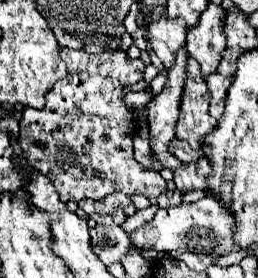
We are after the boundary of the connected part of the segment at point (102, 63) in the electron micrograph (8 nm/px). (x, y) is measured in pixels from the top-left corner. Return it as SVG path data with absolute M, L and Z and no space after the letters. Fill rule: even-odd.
M65 48L61 50L61 58L67 64L67 76L61 78L47 92L45 108L35 110L27 106L19 122L21 134L17 142L29 164L51 180L63 202L69 200L79 202L83 198L101 200L113 192L121 192L127 196L141 194L147 198L157 198L159 194L163 194L167 190L167 182L161 178L161 174L143 168L133 158L135 122L131 118L131 110L123 102L123 96L127 94L123 88L137 84L143 78L145 64L141 60L129 60L127 54L119 50L107 50L103 54L87 54L83 50Z

